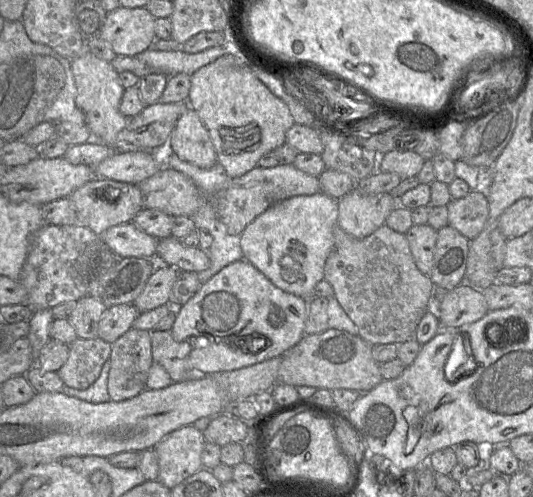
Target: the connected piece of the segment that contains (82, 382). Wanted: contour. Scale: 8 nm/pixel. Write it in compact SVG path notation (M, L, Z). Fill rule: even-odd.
M77 338L69 344L69 357L57 371L64 385L85 390L100 376L105 361L110 358L112 344L101 338Z

